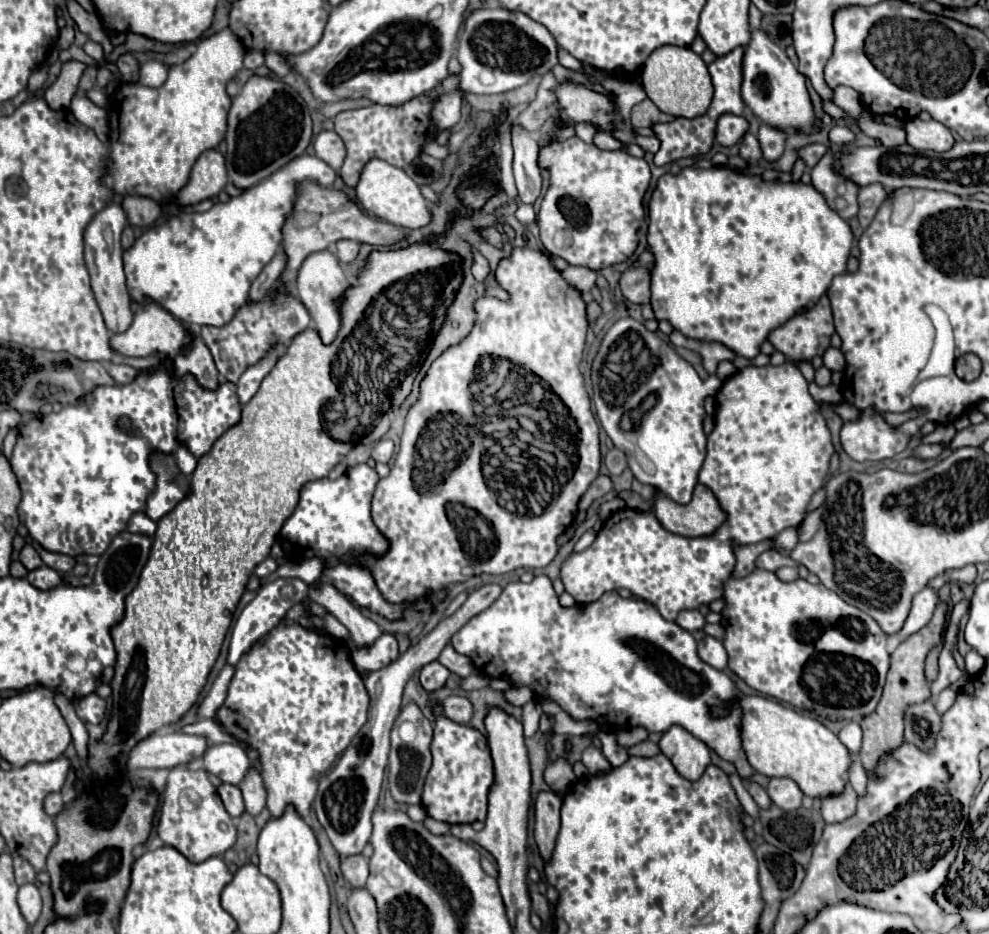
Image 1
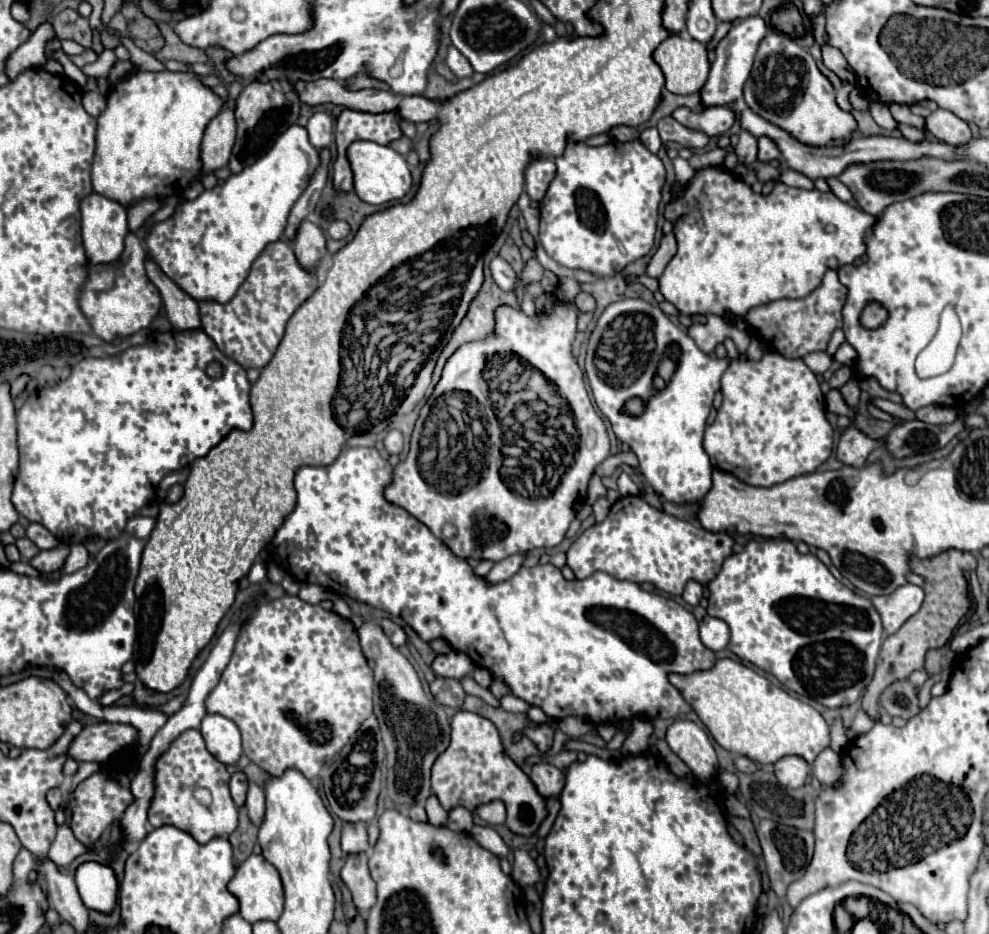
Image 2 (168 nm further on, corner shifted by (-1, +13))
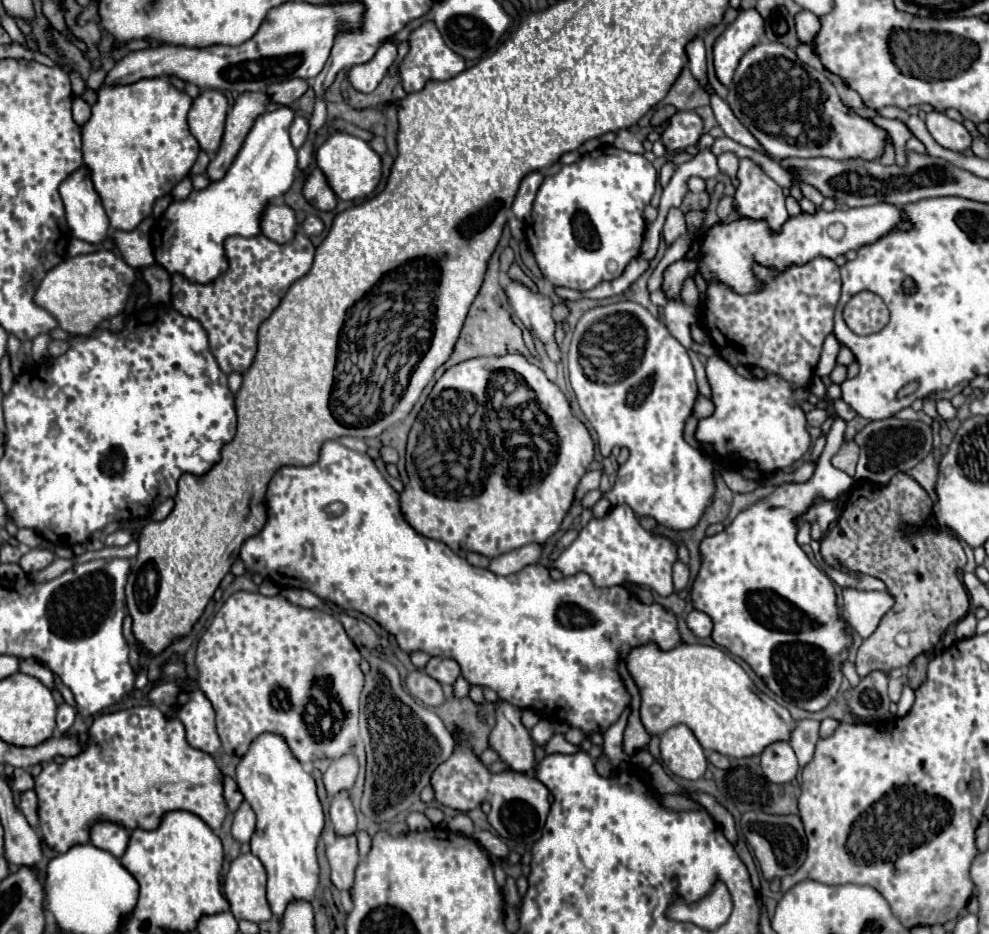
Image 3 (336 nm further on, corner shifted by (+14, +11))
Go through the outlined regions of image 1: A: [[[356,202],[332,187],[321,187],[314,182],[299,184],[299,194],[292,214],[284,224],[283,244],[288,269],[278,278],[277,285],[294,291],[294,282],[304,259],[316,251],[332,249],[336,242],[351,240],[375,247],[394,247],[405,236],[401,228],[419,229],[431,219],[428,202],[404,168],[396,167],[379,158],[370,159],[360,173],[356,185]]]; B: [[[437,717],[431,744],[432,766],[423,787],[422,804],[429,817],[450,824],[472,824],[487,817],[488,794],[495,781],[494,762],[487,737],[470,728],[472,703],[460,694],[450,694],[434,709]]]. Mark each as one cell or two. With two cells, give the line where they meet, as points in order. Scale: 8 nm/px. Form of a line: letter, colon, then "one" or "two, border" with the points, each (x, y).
A: two, border (356, 201), (367, 213), (400, 228)
B: two, border (441, 704), (441, 712), (446, 717), (456, 722), (468, 724)

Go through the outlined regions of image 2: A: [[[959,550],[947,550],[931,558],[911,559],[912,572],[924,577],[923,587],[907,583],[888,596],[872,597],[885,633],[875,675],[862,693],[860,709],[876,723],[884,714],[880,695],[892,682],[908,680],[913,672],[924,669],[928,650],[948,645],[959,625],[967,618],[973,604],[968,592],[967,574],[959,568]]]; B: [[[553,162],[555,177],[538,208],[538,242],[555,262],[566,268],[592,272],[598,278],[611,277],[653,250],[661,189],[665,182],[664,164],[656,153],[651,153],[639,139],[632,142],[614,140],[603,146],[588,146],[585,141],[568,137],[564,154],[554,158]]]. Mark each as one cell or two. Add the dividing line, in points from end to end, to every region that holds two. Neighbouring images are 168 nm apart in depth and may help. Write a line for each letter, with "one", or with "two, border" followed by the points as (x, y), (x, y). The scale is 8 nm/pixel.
A: two, border (922, 587), (924, 598), (918, 610), (893, 633), (885, 635)
B: one

